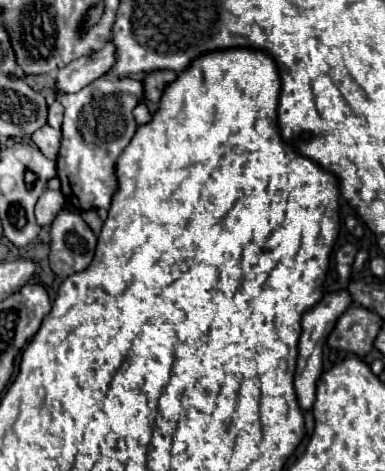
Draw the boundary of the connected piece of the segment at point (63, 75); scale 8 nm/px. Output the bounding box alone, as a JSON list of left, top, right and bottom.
[57,41,115,93]

